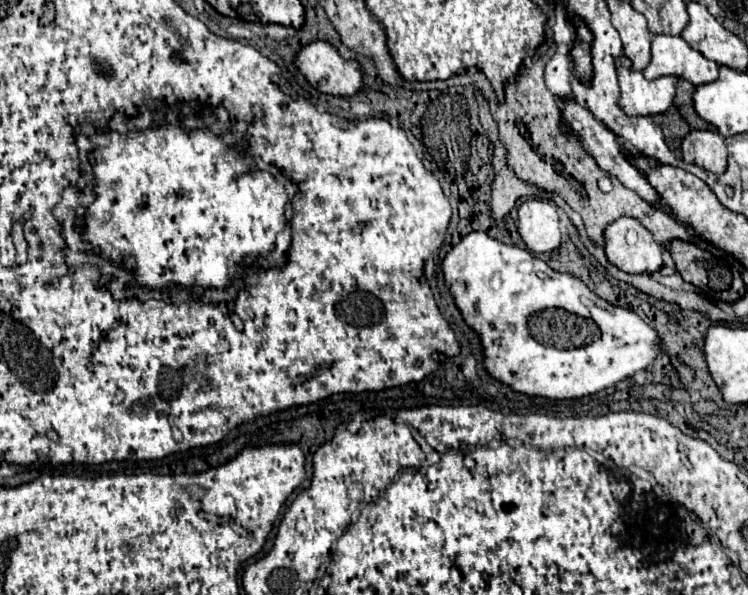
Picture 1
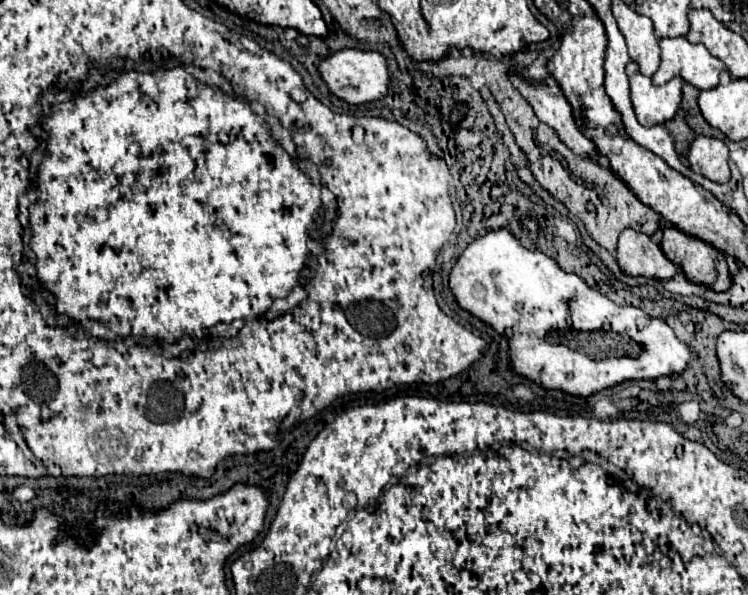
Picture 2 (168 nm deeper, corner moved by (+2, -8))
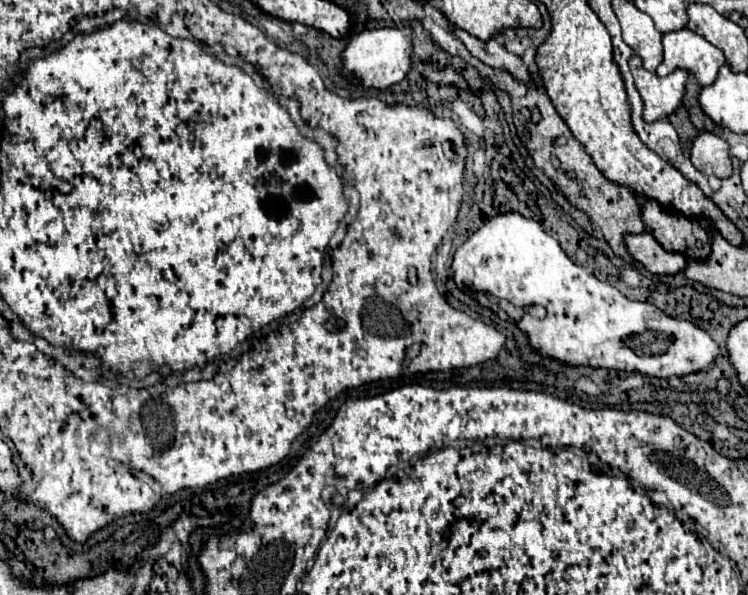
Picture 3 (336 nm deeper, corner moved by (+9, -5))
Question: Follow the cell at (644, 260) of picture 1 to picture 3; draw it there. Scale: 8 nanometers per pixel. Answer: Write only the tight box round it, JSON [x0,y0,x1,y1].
[625,231,687,275]

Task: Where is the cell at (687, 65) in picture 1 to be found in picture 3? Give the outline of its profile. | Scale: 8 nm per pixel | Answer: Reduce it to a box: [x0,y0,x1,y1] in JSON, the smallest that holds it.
[657,29,725,85]

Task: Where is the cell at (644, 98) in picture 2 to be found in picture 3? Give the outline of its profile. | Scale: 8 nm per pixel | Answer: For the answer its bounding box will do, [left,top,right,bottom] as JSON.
[629,55,687,123]

